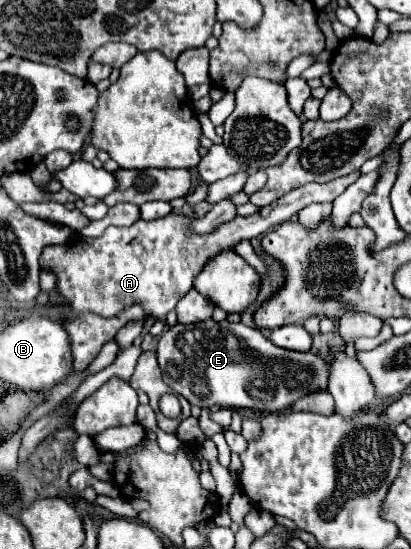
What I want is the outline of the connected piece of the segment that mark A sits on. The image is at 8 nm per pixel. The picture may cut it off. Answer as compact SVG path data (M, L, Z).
M352 171L340 179L328 183L308 183L292 193L276 199L272 205L262 207L256 215L234 217L218 229L198 235L192 231L192 217L182 213L168 213L154 221L138 219L130 227L108 227L98 239L80 237L78 233L70 243L48 245L40 255L40 269L56 275L56 291L74 313L92 311L102 317L120 315L130 305L142 305L152 319L164 319L172 311L180 297L188 293L196 273L214 257L220 249L234 247L242 239L252 239L266 233L274 225L288 221L310 203L334 201L348 185L360 177L360 171Z

